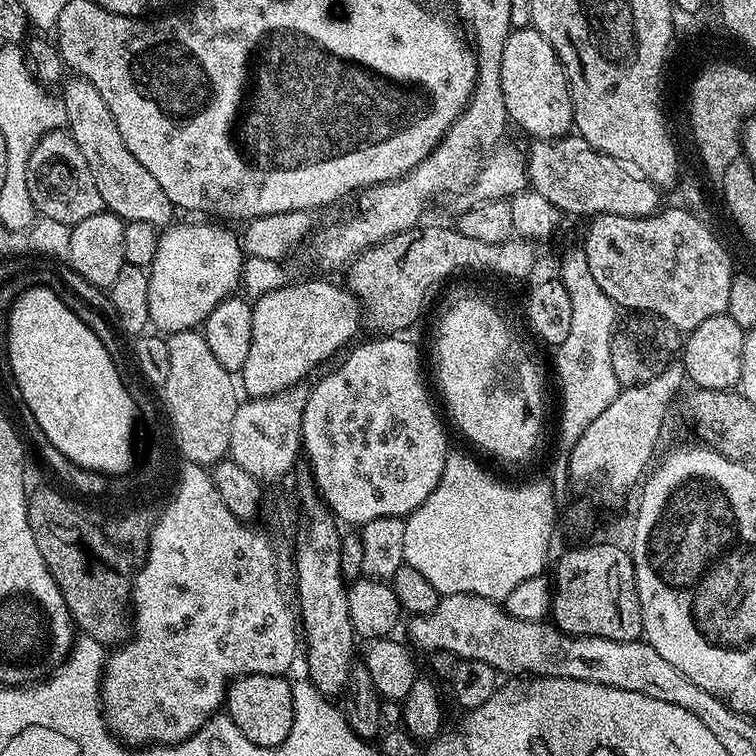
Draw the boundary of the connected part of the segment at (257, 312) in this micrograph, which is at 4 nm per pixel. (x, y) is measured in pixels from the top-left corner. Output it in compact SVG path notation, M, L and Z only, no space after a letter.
M304 280L301 284L283 284L278 290L270 290L255 297L250 326L250 354L246 358L246 366L242 366L238 374L239 383L243 391L244 388L248 391L249 397L255 398L278 394L290 386L307 381L307 376L319 364L326 363L339 348L347 349L357 339L355 336L359 328L362 328L360 302L347 287L340 285L339 288L328 280Z

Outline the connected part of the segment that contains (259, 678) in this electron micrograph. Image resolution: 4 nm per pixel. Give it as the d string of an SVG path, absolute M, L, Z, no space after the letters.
M250 674L237 676L228 686L223 707L226 714L258 746L276 748L290 734L290 726L294 722L294 698L292 685L284 676L270 674Z

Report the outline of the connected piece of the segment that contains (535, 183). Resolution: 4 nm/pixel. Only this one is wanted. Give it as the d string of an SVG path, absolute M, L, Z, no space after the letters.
M579 134L559 136L556 140L532 140L530 146L532 149L529 150L528 156L526 152L526 171L531 191L542 194L550 202L554 202L554 206L558 206L561 214L568 215L569 212L572 216L584 216L583 218L605 216L606 214L642 218L643 216L655 216L661 211L661 189L657 185L637 174L627 163L594 150L594 146L590 146L590 142L586 142Z

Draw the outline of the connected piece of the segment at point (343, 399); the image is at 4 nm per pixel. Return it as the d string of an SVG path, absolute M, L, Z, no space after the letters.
M388 334L383 338L372 339L376 340L368 340L365 344L357 343L347 353L349 356L329 376L322 377L317 382L316 388L314 384L314 387L308 393L306 410L302 418L302 434L304 435L302 452L306 460L308 456L308 464L312 467L310 475L318 489L318 495L328 505L337 521L344 523L345 520L348 526L363 526L366 522L374 522L374 518L390 518L391 516L407 518L414 509L422 506L422 502L426 502L426 498L430 498L434 486L438 486L450 451L448 436L444 433L444 424L440 421L440 416L436 413L436 408L432 405L431 398L428 397L428 388L424 385L423 374L420 373L419 350L410 341L404 340L408 338L401 338L396 334Z

